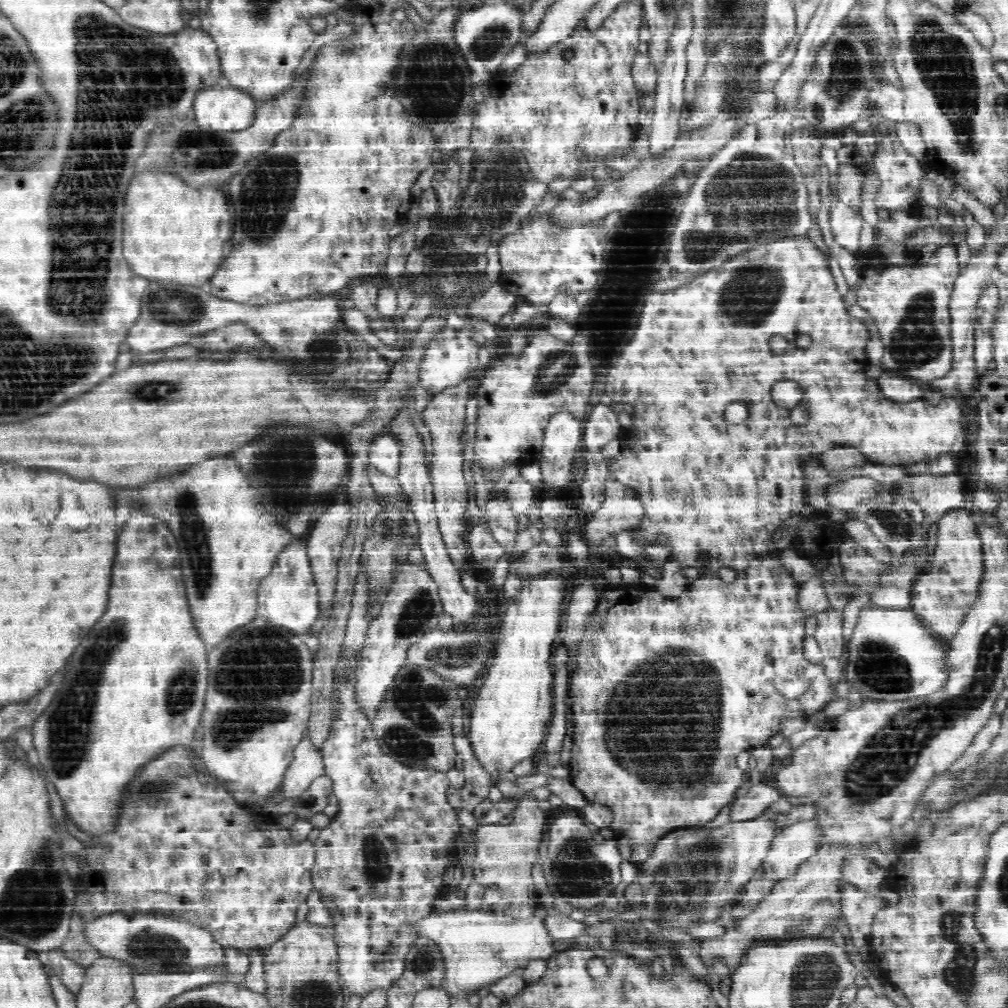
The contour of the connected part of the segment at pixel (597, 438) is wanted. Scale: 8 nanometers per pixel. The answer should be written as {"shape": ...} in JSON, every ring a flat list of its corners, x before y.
{"shape":[[606,404,595,406,594,412,590,413,584,424,586,426,583,427,583,444,586,444,588,448,604,446,612,438,619,438,619,430,622,428,616,414]]}

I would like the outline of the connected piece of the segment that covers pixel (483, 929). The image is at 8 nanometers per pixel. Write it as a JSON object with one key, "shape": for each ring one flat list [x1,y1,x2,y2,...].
{"shape":[[448,910,448,912,434,912,418,921,417,929,422,936,432,939,440,951,442,959,442,984,450,1002,464,1001,470,992,477,992,482,986,489,986,497,980,510,976,516,970,523,970,530,960,548,959,555,954,554,941,551,937,547,921,538,916,528,918,512,918,507,914,486,912,486,910]]}

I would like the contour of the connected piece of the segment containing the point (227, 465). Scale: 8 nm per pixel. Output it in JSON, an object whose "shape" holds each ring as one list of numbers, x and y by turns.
{"shape":[[214,456,212,460,188,467,180,476,163,478,137,489,118,492,118,496,122,496,122,493,131,501,143,502,155,516,168,521,179,548,182,549,182,577,189,612,204,645,214,648,227,640,236,629,254,620,261,607,262,581,270,575,276,554,296,538,284,529,276,527,274,519,268,513,262,512,256,490,250,488,244,474,232,460]]}

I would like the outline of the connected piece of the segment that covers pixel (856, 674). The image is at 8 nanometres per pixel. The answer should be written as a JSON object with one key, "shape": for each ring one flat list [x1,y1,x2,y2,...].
{"shape":[[866,606,860,610,858,620,848,644,845,646,842,678,848,681,866,700,906,700,936,692,944,682,944,666,947,651,942,640,934,640,930,632,920,624,912,608,882,608]]}

